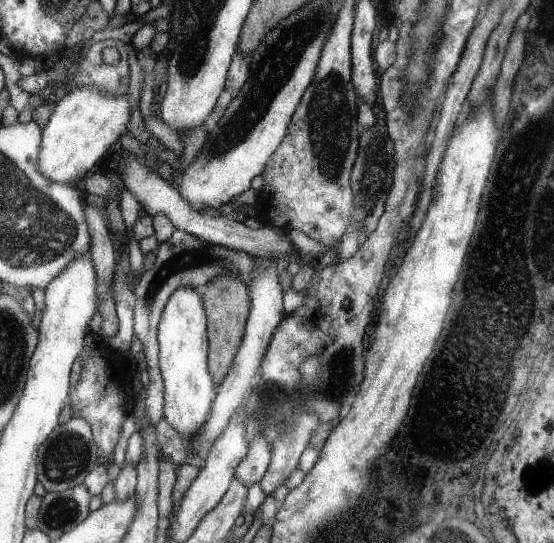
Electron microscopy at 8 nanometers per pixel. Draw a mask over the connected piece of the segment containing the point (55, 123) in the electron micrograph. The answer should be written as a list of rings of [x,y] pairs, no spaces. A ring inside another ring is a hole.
[[[75,89],[68,92],[56,106],[43,130],[43,142],[37,161],[37,170],[51,182],[78,185],[78,180],[86,176],[86,172],[106,154],[110,144],[114,144],[126,131],[126,122],[129,122],[129,104],[126,97],[108,99],[92,90]]]

